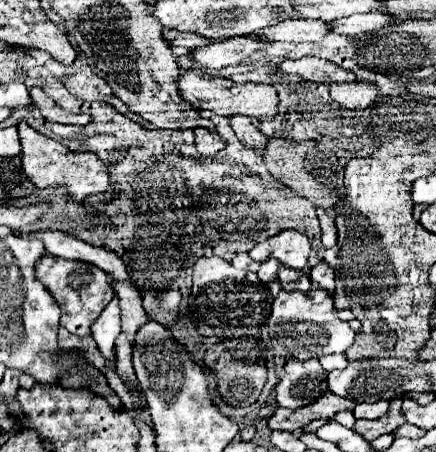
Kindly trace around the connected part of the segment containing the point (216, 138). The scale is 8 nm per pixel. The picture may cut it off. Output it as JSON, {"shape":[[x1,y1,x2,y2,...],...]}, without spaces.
{"shape":[[194,129,196,135,196,149,202,157,214,157,218,151,222,151,226,147,226,141,216,133,216,131,208,131,208,129]]}

